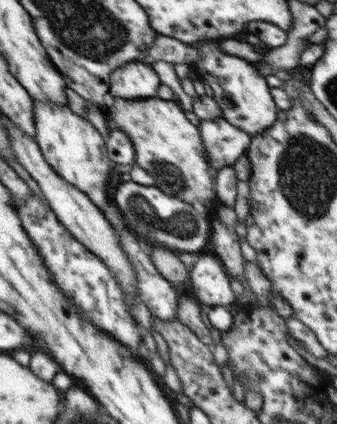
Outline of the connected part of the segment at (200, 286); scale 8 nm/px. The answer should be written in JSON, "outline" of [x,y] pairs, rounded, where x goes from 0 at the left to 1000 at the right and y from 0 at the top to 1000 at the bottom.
{"outline":[[[623,601],[593,606],[564,637],[570,686],[593,719],[617,729],[635,722],[682,724],[703,705],[682,679],[682,651],[665,642],[653,616]]]}

